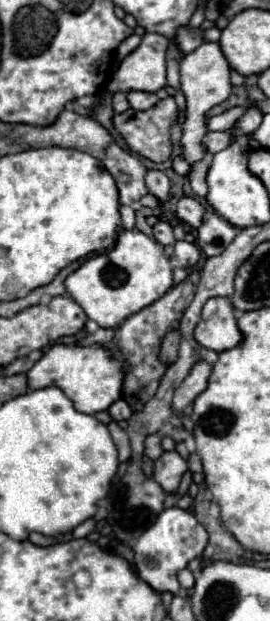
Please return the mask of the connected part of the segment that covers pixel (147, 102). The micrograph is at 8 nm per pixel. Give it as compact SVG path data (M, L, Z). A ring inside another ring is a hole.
M128 92L128 102L134 110L148 110L158 102L158 96L150 92Z

